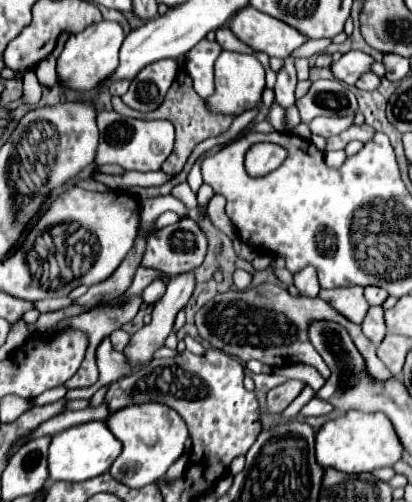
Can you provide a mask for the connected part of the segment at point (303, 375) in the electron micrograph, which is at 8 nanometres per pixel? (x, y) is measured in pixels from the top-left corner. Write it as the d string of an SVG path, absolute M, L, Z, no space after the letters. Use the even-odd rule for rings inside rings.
M297 364L297 366L289 366L289 368L275 368L275 374L281 374L285 378L299 378L305 384L309 384L315 392L325 384L325 378L311 366L307 364Z

